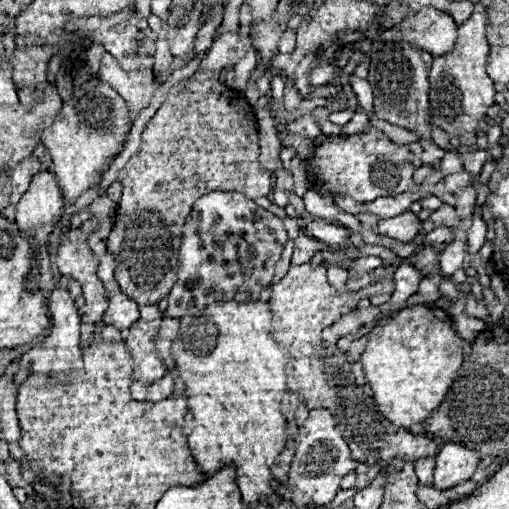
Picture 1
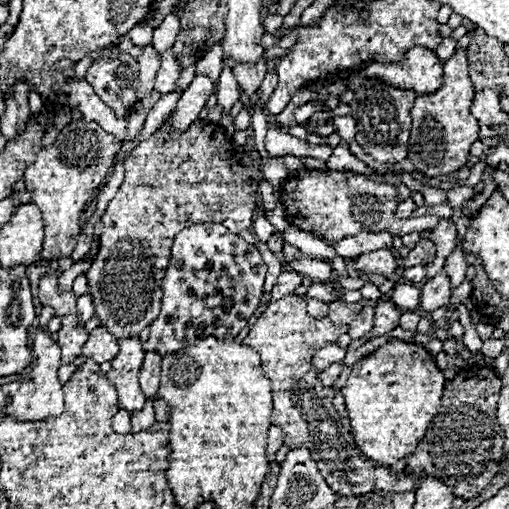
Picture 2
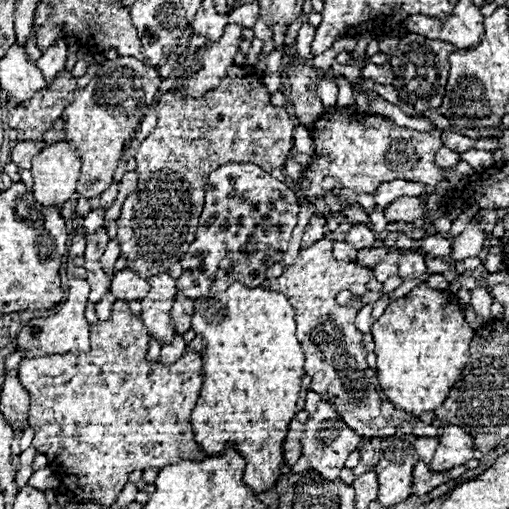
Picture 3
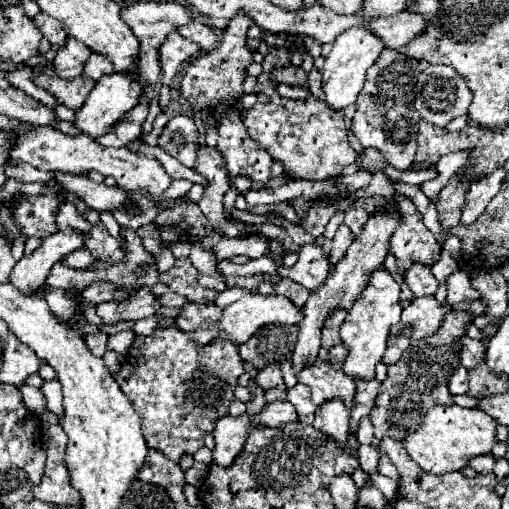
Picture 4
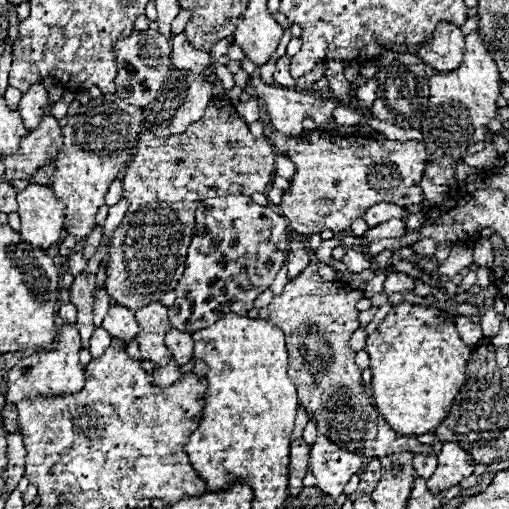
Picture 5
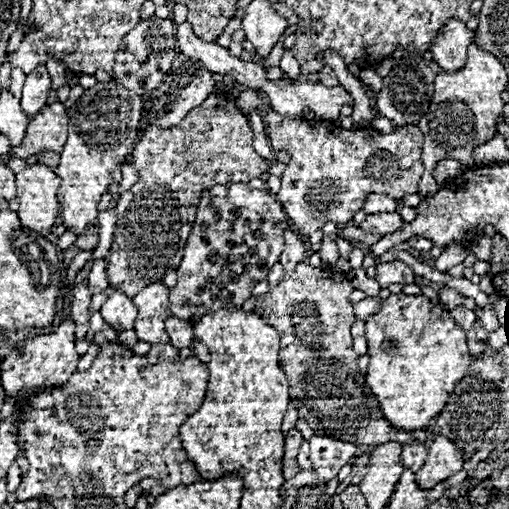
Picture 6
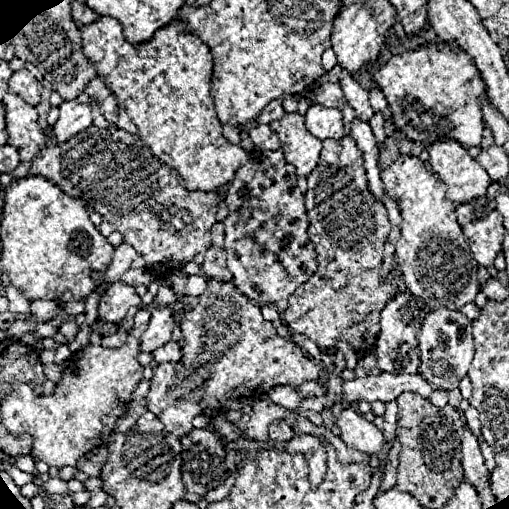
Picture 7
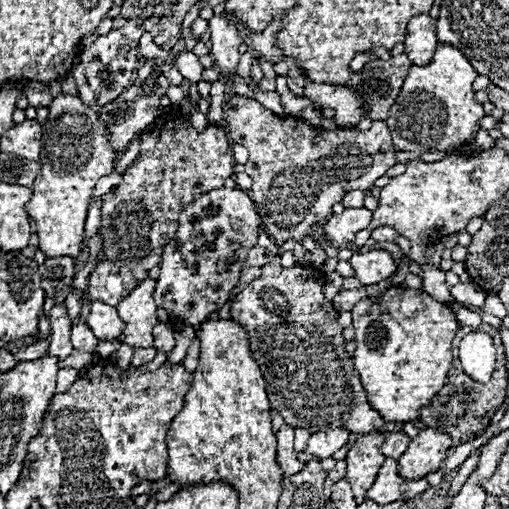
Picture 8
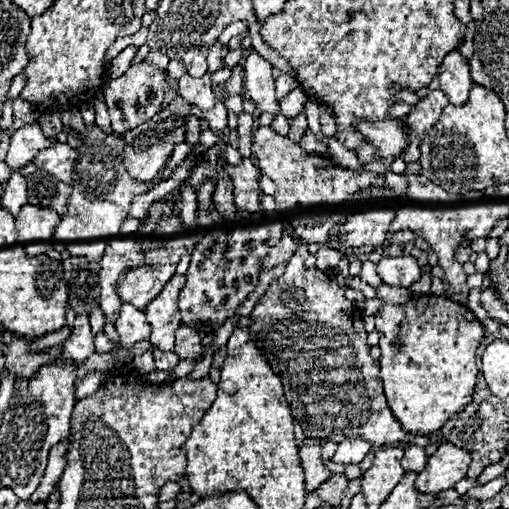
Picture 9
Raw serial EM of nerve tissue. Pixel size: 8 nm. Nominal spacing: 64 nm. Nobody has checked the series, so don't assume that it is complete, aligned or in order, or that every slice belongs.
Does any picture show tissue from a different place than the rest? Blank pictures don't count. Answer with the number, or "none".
4

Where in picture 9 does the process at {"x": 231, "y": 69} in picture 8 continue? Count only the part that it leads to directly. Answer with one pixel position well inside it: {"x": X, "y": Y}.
{"x": 259, "y": 82}

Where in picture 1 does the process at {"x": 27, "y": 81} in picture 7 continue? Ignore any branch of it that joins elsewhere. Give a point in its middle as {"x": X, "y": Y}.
{"x": 368, "y": 500}

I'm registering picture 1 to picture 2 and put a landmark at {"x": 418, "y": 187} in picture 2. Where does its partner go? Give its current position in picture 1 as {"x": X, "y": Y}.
{"x": 437, "y": 152}

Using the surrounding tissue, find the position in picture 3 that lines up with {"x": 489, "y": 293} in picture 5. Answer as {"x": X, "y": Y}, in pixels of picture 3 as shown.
{"x": 499, "y": 279}

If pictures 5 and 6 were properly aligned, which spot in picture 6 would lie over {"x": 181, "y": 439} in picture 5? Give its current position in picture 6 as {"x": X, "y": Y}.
{"x": 173, "y": 423}

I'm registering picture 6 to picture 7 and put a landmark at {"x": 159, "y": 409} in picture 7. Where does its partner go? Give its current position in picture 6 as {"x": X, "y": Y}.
{"x": 417, "y": 163}

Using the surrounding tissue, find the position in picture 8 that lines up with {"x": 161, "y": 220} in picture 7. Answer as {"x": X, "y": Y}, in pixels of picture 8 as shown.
{"x": 293, "y": 314}

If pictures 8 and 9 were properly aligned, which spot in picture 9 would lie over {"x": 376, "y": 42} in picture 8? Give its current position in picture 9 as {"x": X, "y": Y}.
{"x": 408, "y": 75}

